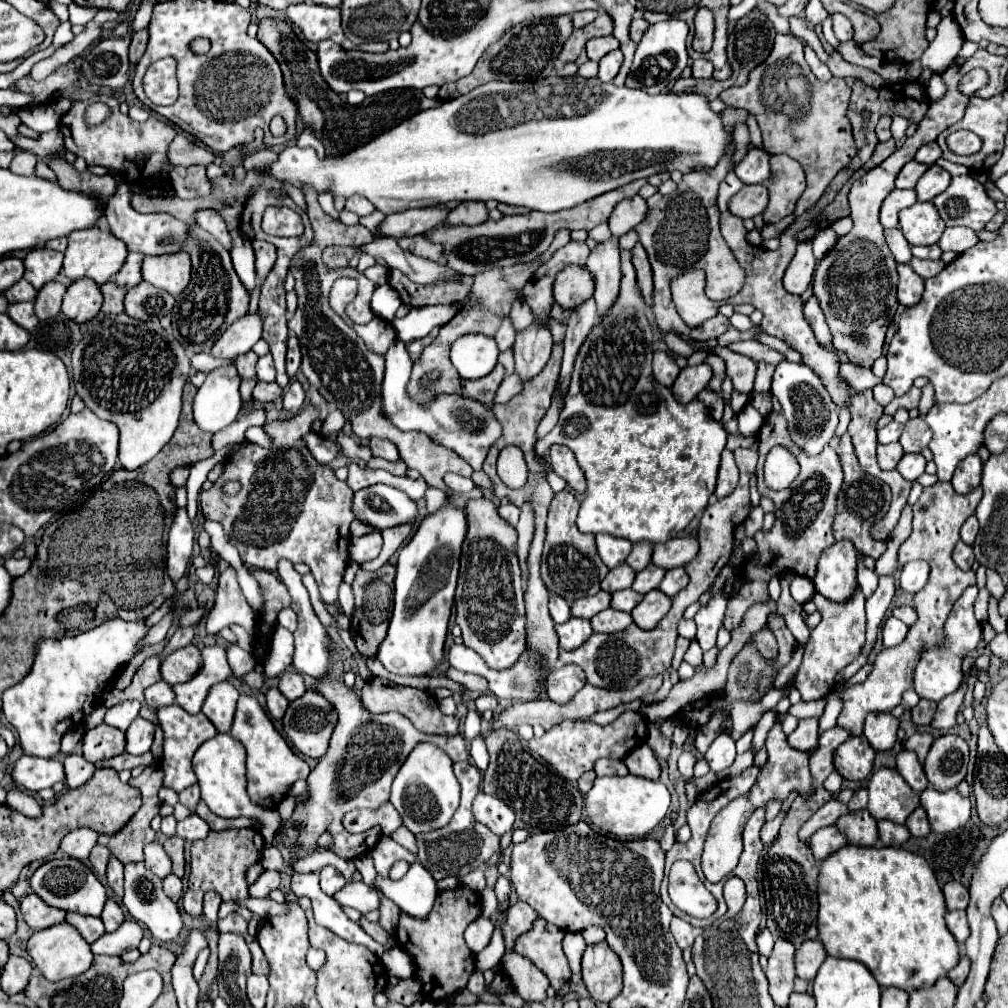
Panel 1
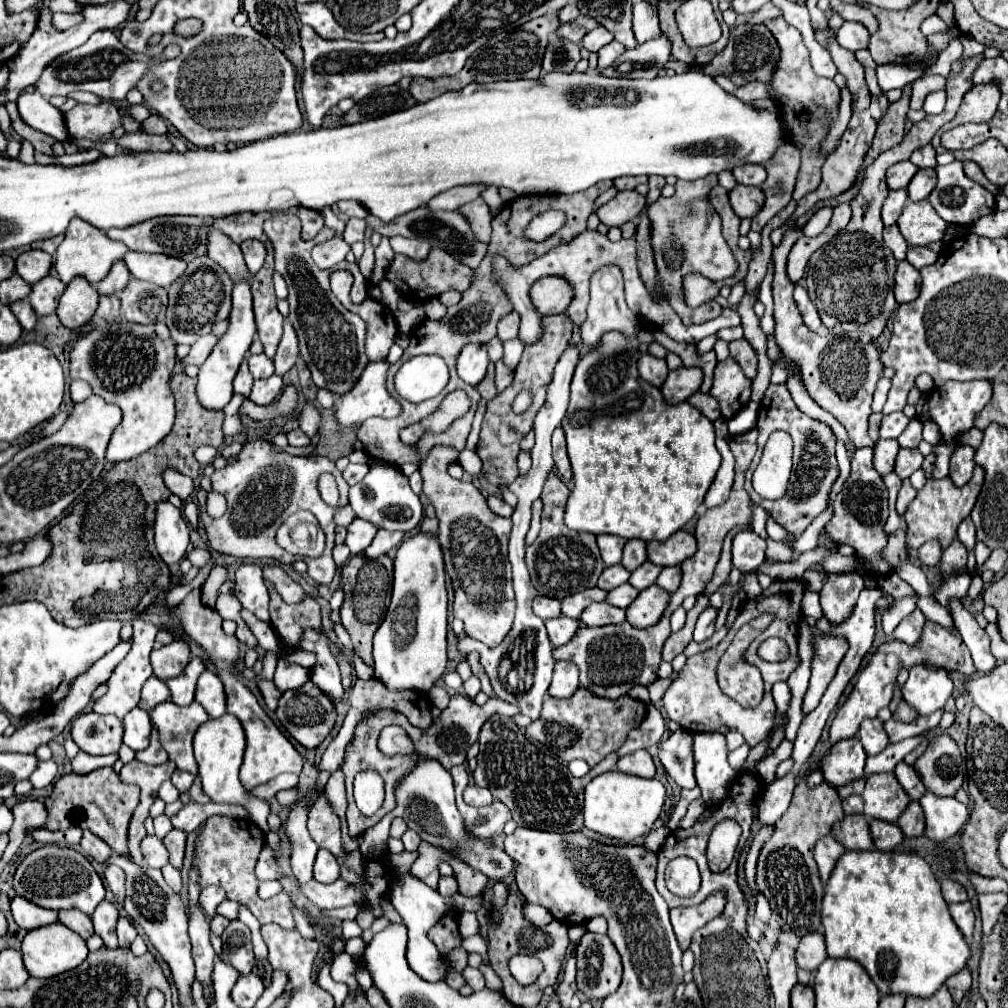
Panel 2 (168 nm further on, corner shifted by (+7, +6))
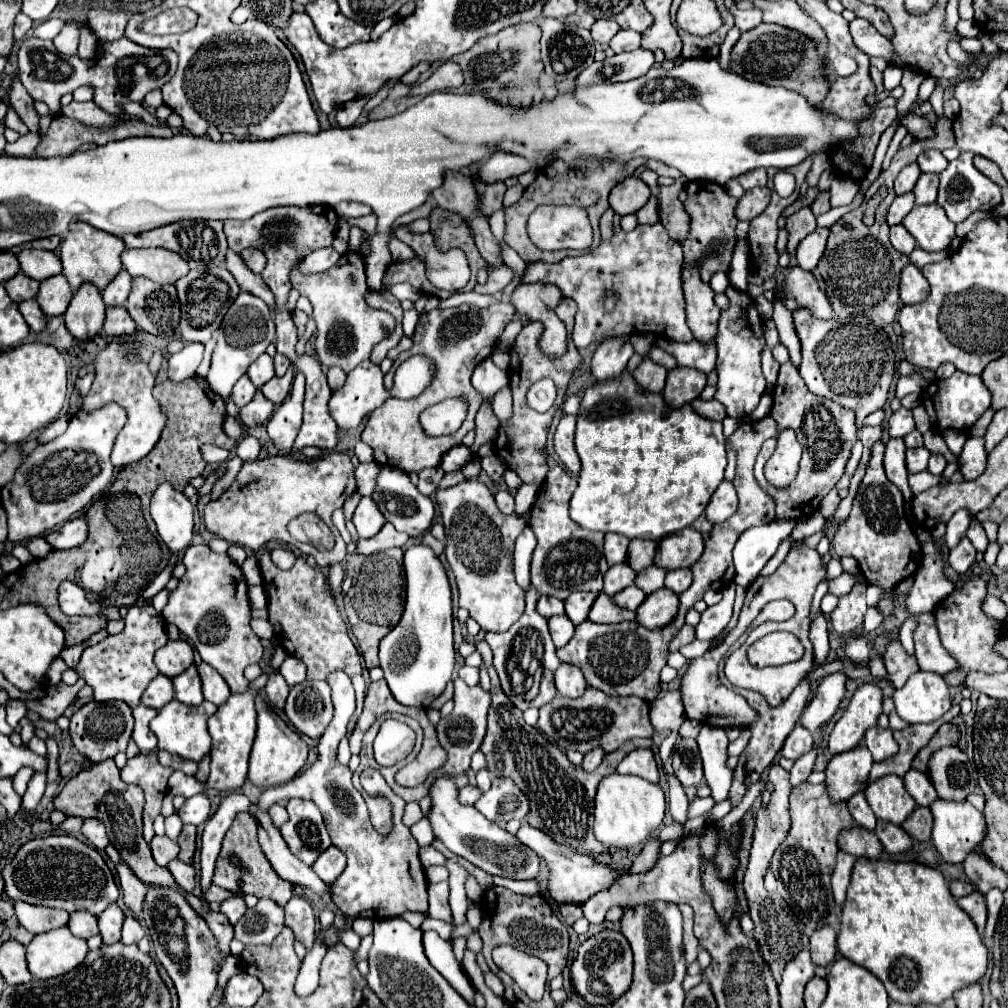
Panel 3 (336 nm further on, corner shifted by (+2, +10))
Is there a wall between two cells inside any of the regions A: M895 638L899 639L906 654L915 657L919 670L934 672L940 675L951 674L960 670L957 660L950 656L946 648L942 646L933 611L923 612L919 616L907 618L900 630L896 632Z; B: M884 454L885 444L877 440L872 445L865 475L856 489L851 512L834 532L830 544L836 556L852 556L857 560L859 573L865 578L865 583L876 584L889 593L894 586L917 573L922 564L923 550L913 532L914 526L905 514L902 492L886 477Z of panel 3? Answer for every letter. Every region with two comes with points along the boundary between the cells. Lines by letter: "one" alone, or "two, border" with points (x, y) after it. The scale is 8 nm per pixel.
A: two, border (915, 617), (912, 631), (914, 655)
B: one

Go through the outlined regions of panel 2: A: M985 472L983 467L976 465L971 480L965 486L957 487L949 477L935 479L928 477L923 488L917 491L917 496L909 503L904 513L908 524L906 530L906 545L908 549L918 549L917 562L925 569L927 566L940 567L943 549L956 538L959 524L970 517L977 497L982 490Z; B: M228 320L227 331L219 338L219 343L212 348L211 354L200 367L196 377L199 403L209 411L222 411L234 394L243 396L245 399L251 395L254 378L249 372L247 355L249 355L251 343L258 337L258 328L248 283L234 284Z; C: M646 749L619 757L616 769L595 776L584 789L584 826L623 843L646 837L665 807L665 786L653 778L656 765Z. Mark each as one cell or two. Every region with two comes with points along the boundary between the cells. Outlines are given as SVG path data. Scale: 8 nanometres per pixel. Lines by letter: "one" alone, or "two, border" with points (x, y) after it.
A: two, border (917, 548), (926, 540), (934, 538), (939, 541), (943, 548)
B: two, border (246, 358), (240, 363), (234, 375), (232, 381), (234, 393)
C: two, border (616, 769), (640, 777), (652, 778)

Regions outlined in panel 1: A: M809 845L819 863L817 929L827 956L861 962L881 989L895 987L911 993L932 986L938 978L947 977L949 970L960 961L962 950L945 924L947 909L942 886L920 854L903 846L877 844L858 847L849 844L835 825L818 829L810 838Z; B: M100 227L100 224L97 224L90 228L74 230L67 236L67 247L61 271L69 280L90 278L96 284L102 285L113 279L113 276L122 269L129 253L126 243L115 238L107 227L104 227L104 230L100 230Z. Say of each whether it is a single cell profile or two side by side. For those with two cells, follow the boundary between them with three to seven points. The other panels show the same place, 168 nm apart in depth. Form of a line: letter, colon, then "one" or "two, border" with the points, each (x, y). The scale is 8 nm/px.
A: two, border (847, 843), (832, 853), (818, 862)
B: one

